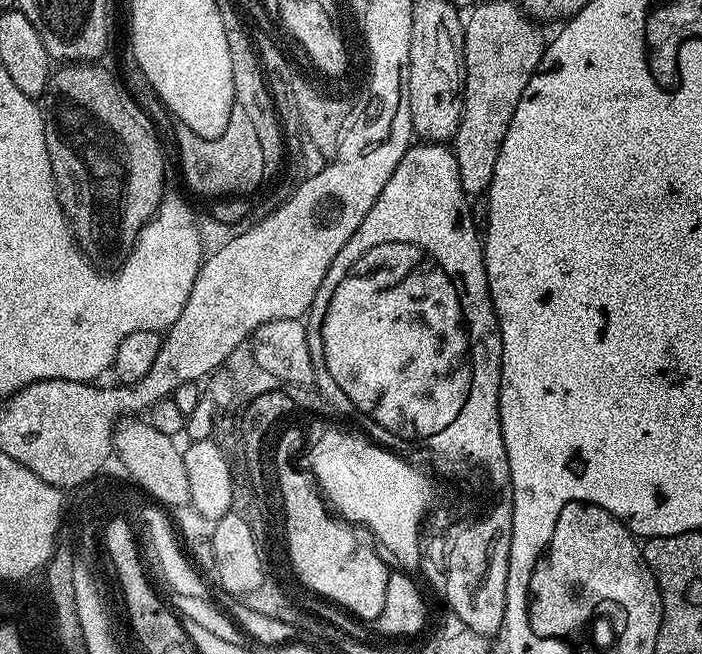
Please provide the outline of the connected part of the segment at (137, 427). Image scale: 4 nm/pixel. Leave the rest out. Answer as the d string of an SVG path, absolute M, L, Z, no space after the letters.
M128 418L117 427L115 433L115 453L118 455L119 463L127 469L132 469L136 477L147 485L148 489L156 492L152 498L153 501L161 505L166 504L184 504L189 503L188 495L190 494L190 482L186 482L186 466L184 465L184 454L181 445L176 445L177 441L171 436L162 434L154 430L154 426L148 423L144 418Z

